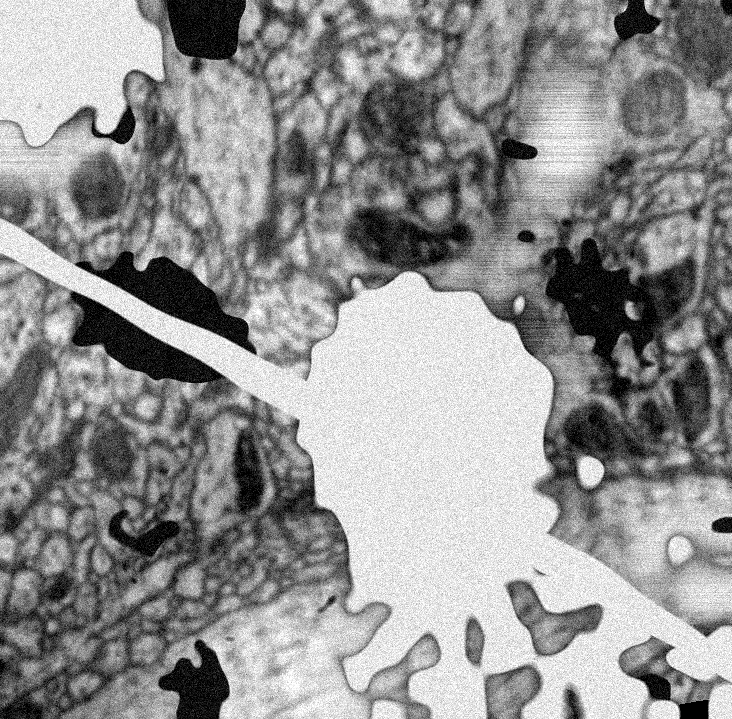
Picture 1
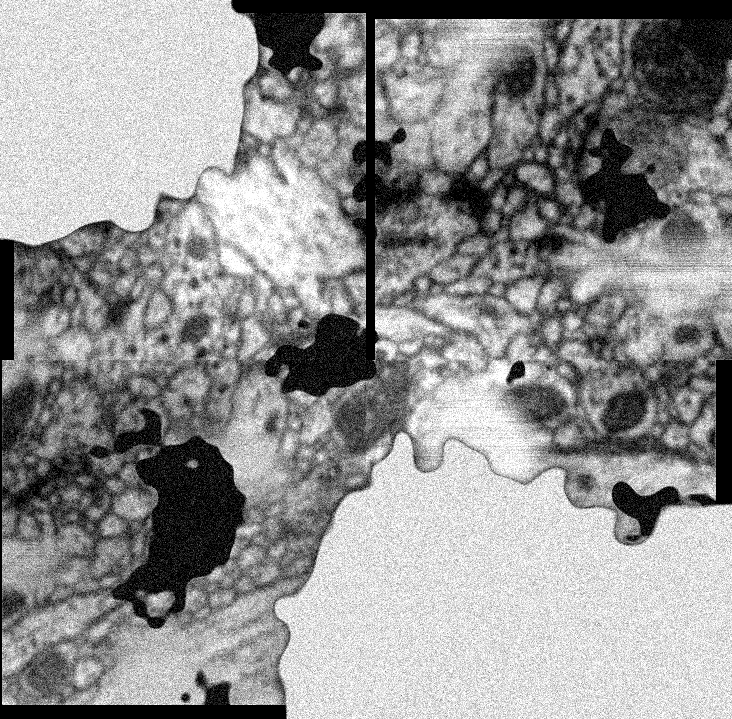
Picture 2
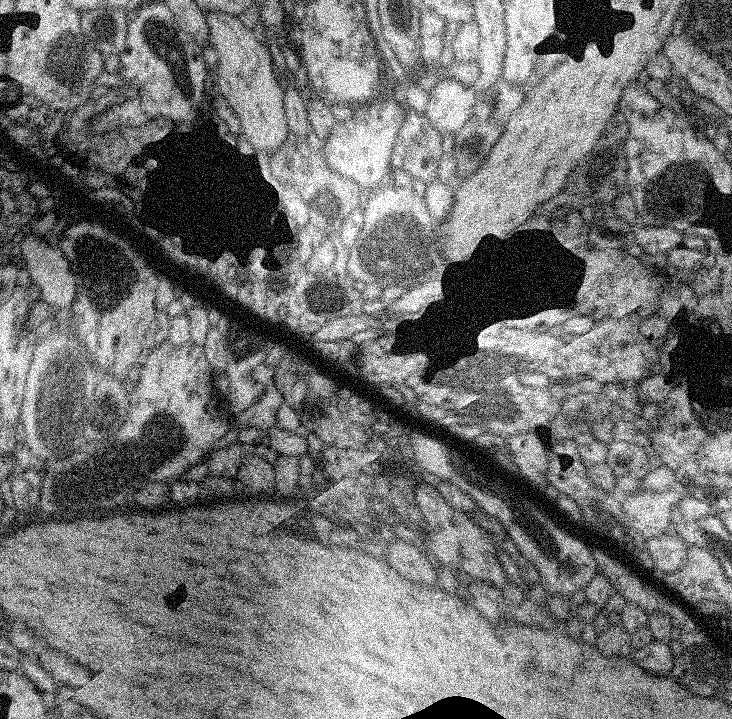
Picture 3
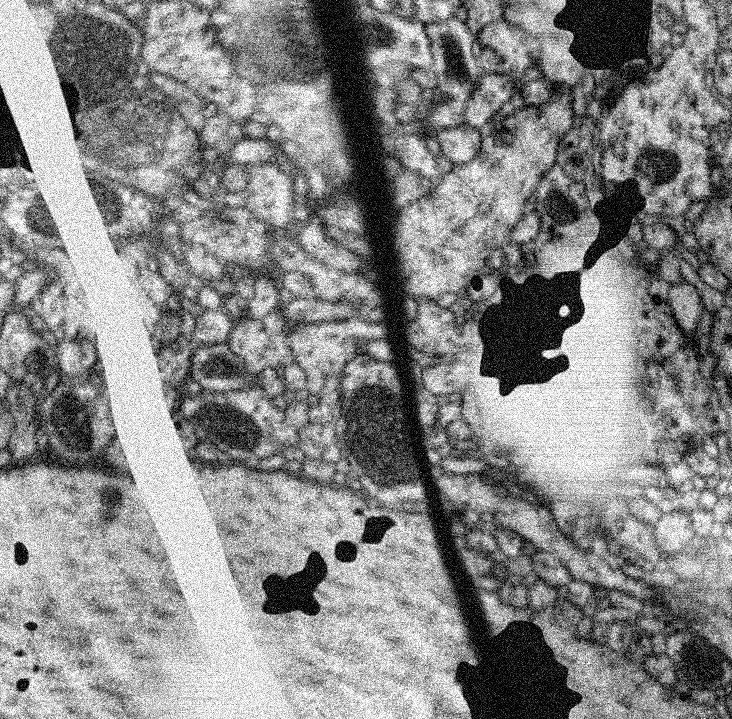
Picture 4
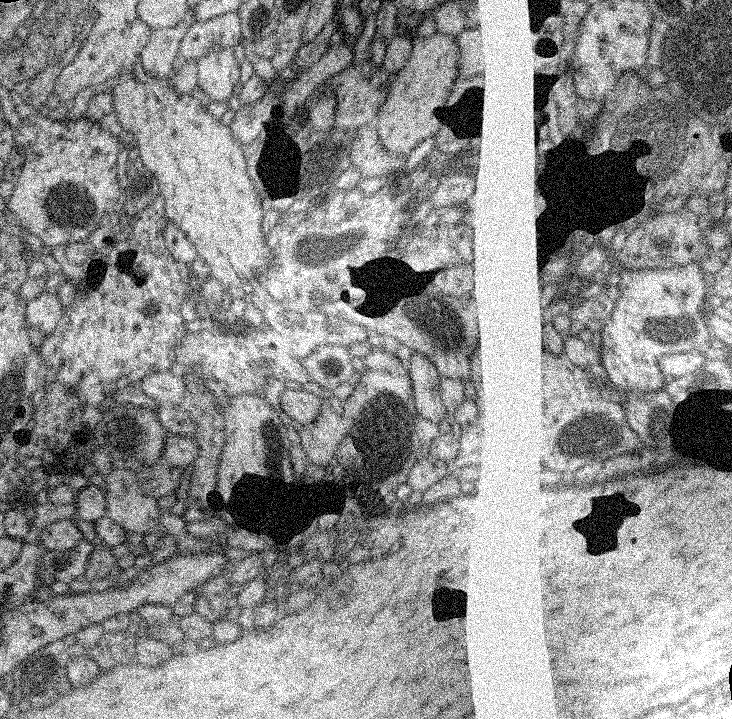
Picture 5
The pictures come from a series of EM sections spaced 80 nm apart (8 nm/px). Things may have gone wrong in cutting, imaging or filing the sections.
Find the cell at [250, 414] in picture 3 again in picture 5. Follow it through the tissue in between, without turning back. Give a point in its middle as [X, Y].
[424, 374]

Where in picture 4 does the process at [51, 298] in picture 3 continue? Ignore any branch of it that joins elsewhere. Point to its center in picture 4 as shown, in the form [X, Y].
[75, 358]

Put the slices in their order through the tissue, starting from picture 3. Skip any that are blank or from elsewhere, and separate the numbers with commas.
3, 1, 5, 2, 4

